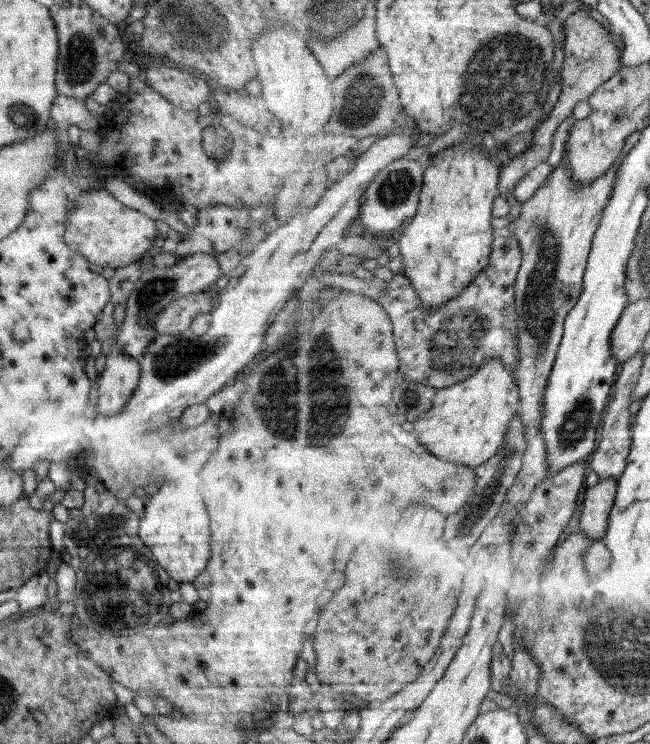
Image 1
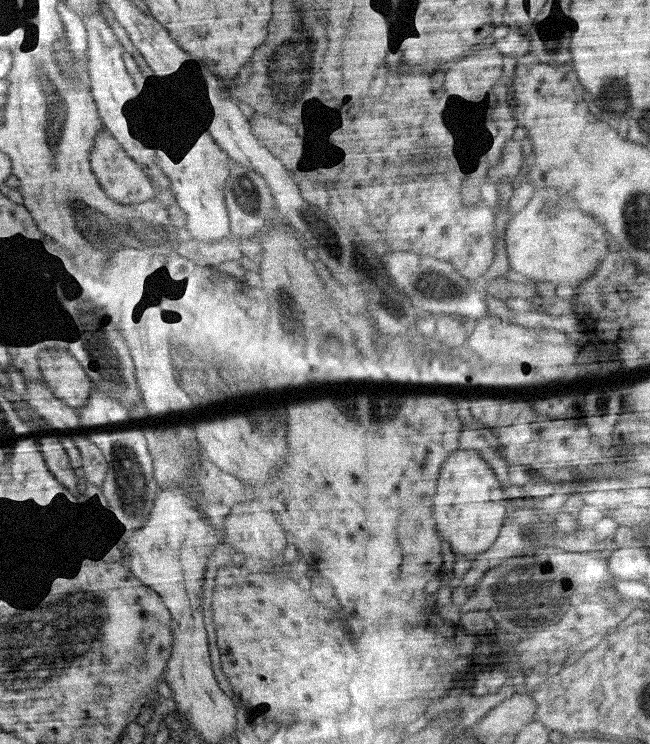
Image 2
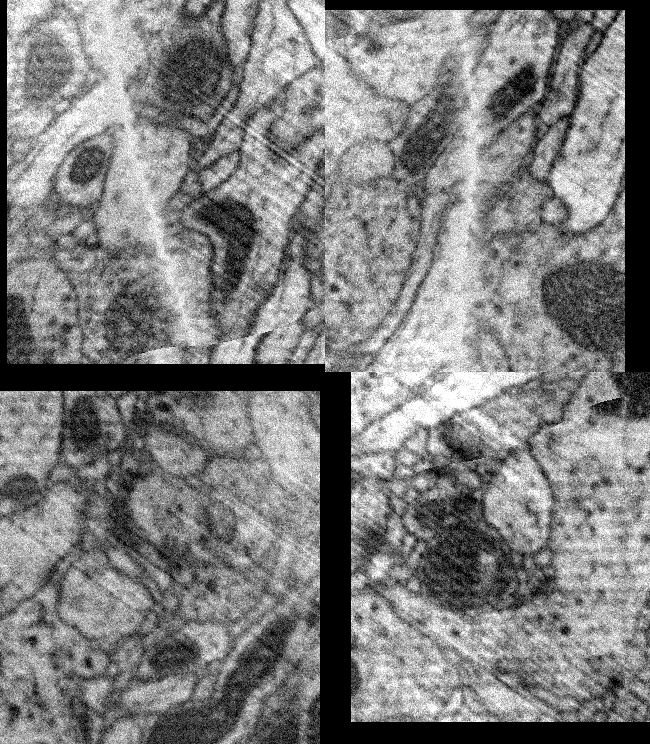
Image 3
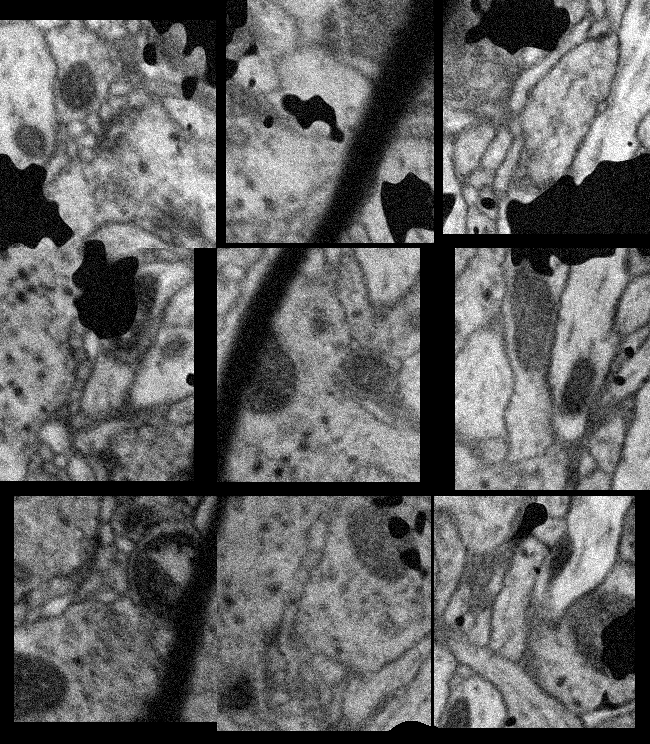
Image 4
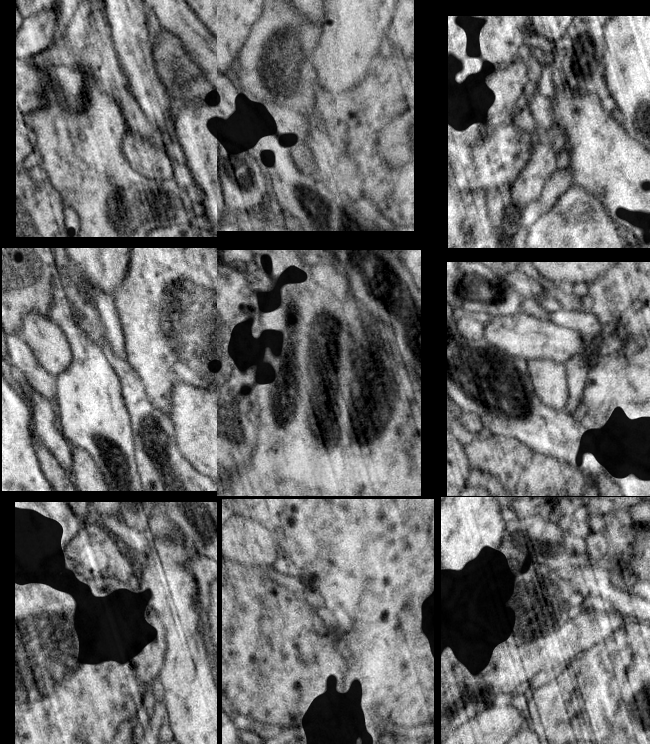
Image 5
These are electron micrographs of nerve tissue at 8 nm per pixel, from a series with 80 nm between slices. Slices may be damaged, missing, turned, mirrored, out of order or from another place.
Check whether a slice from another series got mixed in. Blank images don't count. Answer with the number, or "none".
none

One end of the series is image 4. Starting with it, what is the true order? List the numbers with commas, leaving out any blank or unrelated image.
4, 1, 3, 5, 2

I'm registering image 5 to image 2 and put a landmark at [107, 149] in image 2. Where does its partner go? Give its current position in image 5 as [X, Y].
[135, 127]

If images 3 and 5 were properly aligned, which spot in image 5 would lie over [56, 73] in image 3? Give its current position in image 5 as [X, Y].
[270, 79]

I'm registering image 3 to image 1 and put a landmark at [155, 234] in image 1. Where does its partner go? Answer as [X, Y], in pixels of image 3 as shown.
[155, 606]

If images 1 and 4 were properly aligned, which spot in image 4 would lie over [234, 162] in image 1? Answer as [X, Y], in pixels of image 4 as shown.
[260, 164]

